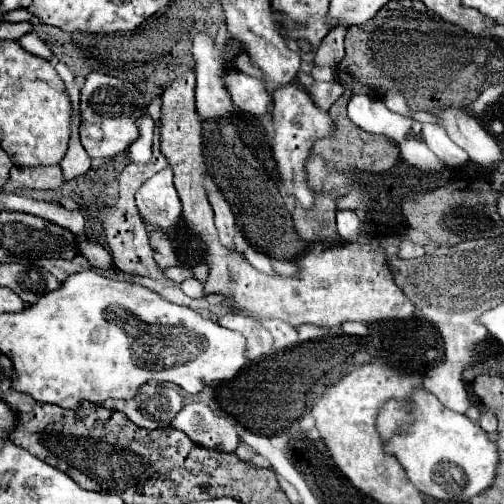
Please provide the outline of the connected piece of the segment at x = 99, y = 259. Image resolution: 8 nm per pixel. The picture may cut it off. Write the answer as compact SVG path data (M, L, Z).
M79 239L79 243L81 243L81 253L85 255L85 259L93 265L93 267L97 267L97 269L115 269L115 265L113 265L113 257L101 247L101 245L97 245L97 243L93 243L93 241L81 241Z

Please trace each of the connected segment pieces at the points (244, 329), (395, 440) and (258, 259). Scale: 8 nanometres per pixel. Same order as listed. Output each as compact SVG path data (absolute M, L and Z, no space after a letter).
M225 313L223 317L219 317L219 325L221 327L229 327L233 331L239 331L247 337L249 347L247 347L247 357L251 361L259 361L261 357L273 353L271 351L271 335L267 329L263 329L261 323L257 323L255 319L237 315L237 313Z
M425 389L413 395L411 411L397 401L385 403L377 417L377 429L385 441L385 449L399 459L409 481L425 495L441 501L469 501L493 485L499 451L491 435L465 415L443 407Z
M247 247L247 249L245 249L245 257L249 259L249 263L251 263L255 269L259 269L259 271L263 271L263 273L267 273L267 275L279 275L279 273L273 269L271 259L265 257L265 255L261 255L261 253L257 253L255 249Z

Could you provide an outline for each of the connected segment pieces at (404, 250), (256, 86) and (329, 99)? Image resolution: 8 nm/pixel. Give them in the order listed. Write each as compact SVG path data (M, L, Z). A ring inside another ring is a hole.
M401 241L401 249L399 255L401 259L413 259L413 257L421 257L425 253L425 249L421 245L415 245L411 241Z
M227 71L225 73L225 87L233 99L233 103L253 115L253 117L263 117L271 109L271 95L265 89L265 83L249 77L241 71Z
M315 81L315 83L307 89L307 93L309 93L309 97L311 97L311 101L315 103L317 109L327 111L327 109L335 103L335 99L341 97L343 87L341 87L341 83L337 83L337 81L329 81L329 83Z

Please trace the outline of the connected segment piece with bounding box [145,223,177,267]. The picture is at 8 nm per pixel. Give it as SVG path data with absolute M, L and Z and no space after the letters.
M145 223L145 225L147 225L147 231L149 231L149 241L151 241L151 249L153 249L155 261L157 261L161 267L177 265L177 259L175 259L173 247L171 247L169 235L163 233L161 229L153 227L151 223Z

